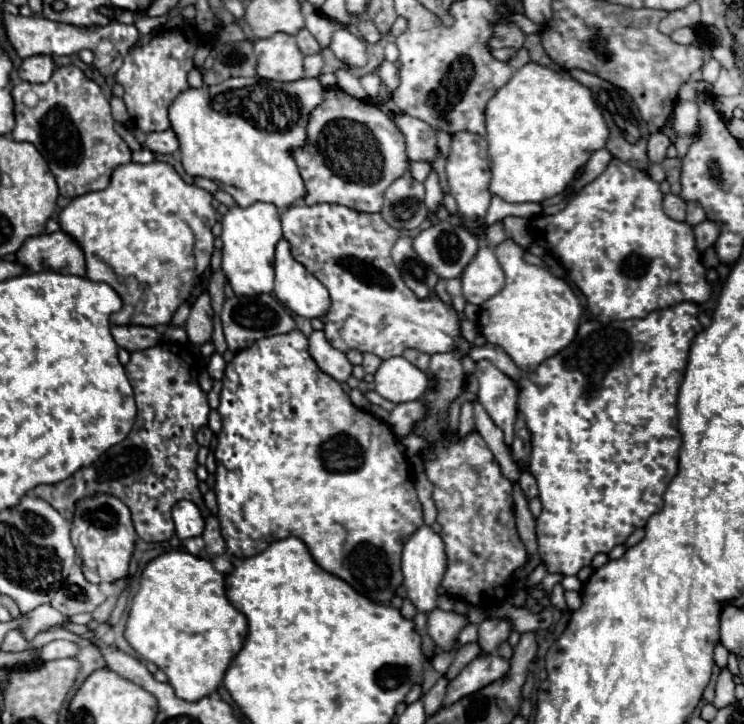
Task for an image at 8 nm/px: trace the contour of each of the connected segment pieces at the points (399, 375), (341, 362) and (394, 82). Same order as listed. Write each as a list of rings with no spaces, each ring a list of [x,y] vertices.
[[[404,357],[384,359],[374,373],[376,393],[392,403],[416,401],[428,387],[428,377]]]
[[[314,331],[310,335],[310,355],[314,357],[316,365],[328,373],[332,379],[336,379],[338,383],[344,383],[350,373],[352,373],[352,365],[346,359],[346,355],[338,349],[334,349],[322,331]]]
[[[382,61],[382,65],[380,65],[380,79],[390,91],[394,91],[398,87],[398,65],[390,63],[390,61]]]

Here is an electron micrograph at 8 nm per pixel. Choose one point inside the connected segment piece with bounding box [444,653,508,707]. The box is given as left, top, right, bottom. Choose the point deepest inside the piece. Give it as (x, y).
(485, 669)

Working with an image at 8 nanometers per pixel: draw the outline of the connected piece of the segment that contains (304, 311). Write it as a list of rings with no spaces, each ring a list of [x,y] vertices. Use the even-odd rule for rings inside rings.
[[[286,239],[276,243],[276,287],[274,295],[296,315],[314,319],[330,307],[328,289],[292,257],[292,247]]]

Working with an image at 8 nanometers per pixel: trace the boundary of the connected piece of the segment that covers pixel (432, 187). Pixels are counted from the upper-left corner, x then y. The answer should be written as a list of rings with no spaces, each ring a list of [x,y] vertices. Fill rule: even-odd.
[[[432,171],[428,175],[428,179],[424,181],[424,185],[426,185],[426,199],[424,199],[424,203],[426,203],[426,207],[430,211],[436,211],[438,203],[442,201],[442,195],[444,195],[442,187],[440,187],[440,181],[438,181],[438,175]]]

